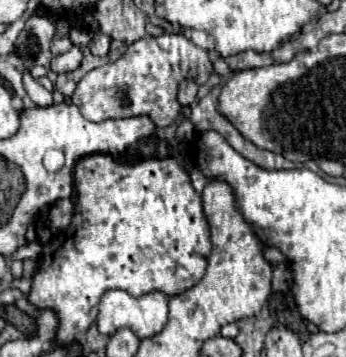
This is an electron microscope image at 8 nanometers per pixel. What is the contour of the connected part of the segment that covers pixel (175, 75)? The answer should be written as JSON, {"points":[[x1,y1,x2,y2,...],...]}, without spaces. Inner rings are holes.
{"points":[[183,34,146,37,132,43,118,61,86,73,72,95,72,103,90,121,148,115,156,123,156,127,168,127,176,121,182,109,182,105,176,101,178,83,182,79,193,79,198,85,203,85,210,73,212,73,212,63,208,59,208,53],[122,89,130,91,130,105,126,107,118,101,118,91]]}

